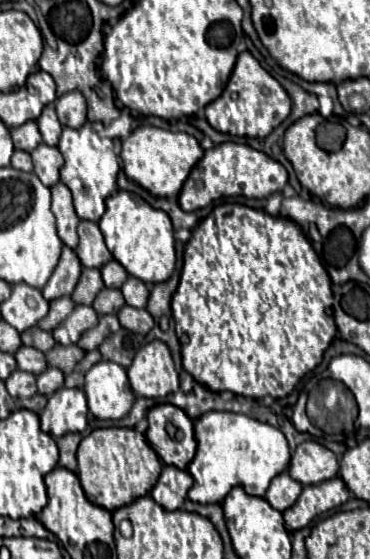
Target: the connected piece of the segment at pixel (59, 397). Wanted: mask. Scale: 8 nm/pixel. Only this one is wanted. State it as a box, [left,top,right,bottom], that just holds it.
[39,387,89,437]

